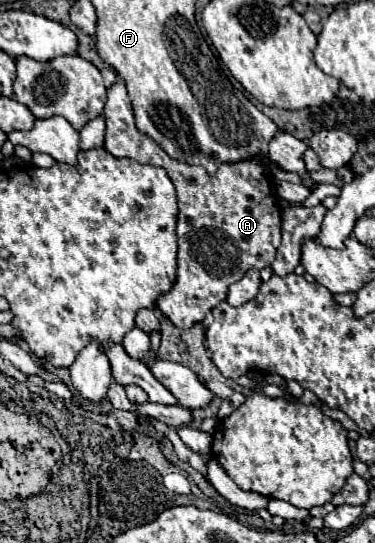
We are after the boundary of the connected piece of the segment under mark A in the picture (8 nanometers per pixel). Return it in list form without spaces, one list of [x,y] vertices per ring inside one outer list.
[[[122,81],[114,83],[108,89],[108,99],[102,117],[106,119],[106,137],[104,137],[104,149],[110,151],[114,157],[132,157],[138,159],[138,163],[150,163],[160,165],[168,171],[176,193],[178,193],[178,279],[174,287],[158,299],[158,309],[178,327],[178,329],[190,329],[196,323],[202,323],[210,309],[214,309],[220,301],[226,299],[228,287],[236,281],[240,281],[246,271],[250,269],[264,269],[270,267],[276,249],[280,245],[280,205],[276,197],[272,197],[270,191],[270,177],[264,169],[264,163],[260,157],[236,161],[236,163],[222,163],[216,171],[216,175],[208,175],[208,171],[200,165],[190,165],[186,161],[178,161],[170,157],[152,137],[138,131],[134,125],[132,105],[126,93],[126,85]]]

